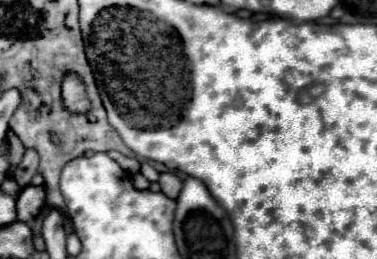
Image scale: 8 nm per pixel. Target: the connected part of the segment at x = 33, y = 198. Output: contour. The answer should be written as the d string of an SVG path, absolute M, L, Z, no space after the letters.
M40 185L40 187L24 187L24 191L20 193L18 197L18 221L30 221L34 219L42 205L44 205L44 199L46 199L46 189Z

